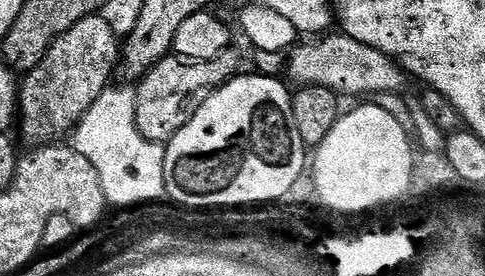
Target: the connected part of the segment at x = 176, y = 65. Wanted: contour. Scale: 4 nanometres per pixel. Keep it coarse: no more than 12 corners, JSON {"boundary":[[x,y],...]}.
{"boundary":[[238,47],[157,62],[136,87],[136,126],[171,140],[222,84]]}

